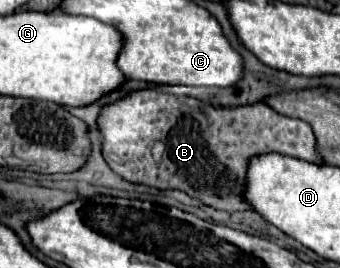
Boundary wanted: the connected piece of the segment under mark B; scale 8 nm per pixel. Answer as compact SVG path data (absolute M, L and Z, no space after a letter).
M139 90L115 104L103 108L99 116L99 128L103 134L103 158L105 162L129 182L145 184L157 190L181 190L191 198L197 198L201 204L211 206L215 210L225 212L239 212L251 210L249 202L245 200L245 184L247 184L247 166L253 156L261 154L283 154L291 158L301 158L305 162L323 164L321 156L317 154L317 142L313 130L307 122L287 118L275 112L265 102L251 104L251 106L209 106L203 102L201 114L201 100L189 96L173 96L163 94L159 90Z

